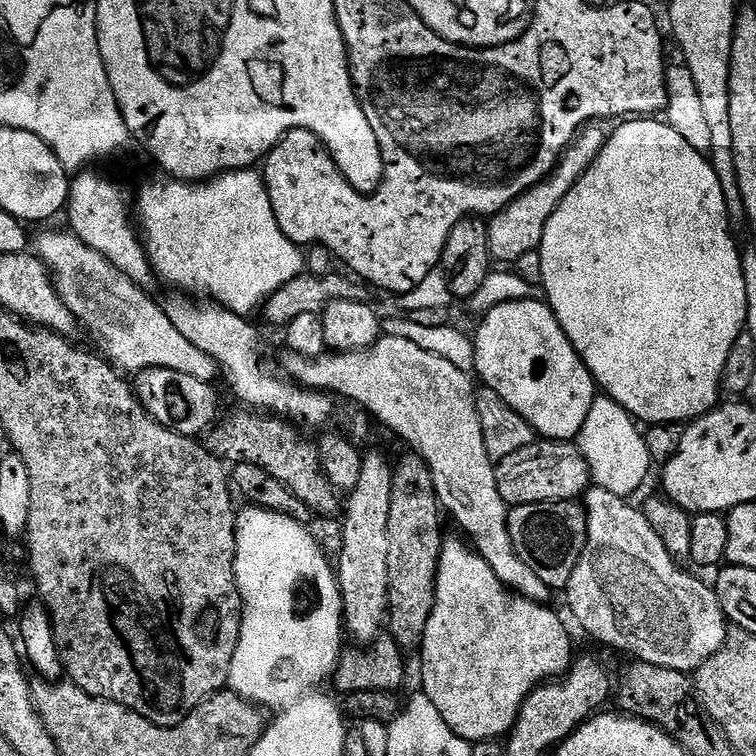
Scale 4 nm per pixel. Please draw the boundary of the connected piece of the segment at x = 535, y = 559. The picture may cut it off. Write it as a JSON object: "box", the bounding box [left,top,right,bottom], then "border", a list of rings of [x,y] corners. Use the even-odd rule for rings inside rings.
{"box":[508,500,588,590],"border":[[[571,500],[509,507],[508,530],[518,558],[522,558],[546,586],[553,590],[567,589],[576,564],[588,545],[588,515],[583,507]]]}

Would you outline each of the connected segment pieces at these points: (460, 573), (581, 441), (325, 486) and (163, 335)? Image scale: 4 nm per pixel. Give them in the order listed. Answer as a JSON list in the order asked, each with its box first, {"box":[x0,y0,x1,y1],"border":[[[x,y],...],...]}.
[{"box":[418,539,574,742],"border":[[[445,539],[443,546],[440,548],[440,565],[436,571],[436,601],[434,602],[434,610],[430,614],[430,620],[426,622],[424,637],[418,649],[418,655],[420,655],[420,680],[424,683],[422,692],[423,695],[430,698],[430,702],[434,702],[434,706],[438,706],[438,714],[442,714],[442,718],[446,718],[446,726],[450,726],[450,730],[454,730],[454,734],[458,734],[463,740],[469,742],[500,740],[511,733],[528,695],[539,684],[562,676],[571,667],[574,659],[572,640],[568,637],[567,626],[560,621],[558,613],[551,612],[551,607],[548,604],[538,604],[533,600],[526,599],[525,596],[510,591],[496,577],[494,570],[490,570],[490,566],[486,566],[486,558],[482,558],[477,554],[471,543],[465,542],[463,539],[460,540]]]},{"box":[578,394,654,498],"border":[[[603,394],[597,395],[578,437],[579,450],[589,464],[591,483],[595,487],[610,490],[610,494],[615,496],[632,498],[643,486],[654,465],[646,450],[644,432],[636,427],[637,421],[625,408],[618,406],[618,402]]]},{"box":[207,410,342,517],"border":[[[256,410],[240,411],[244,412],[236,412],[228,417],[225,415],[207,433],[208,451],[232,466],[253,464],[266,470],[266,474],[278,478],[278,482],[282,482],[293,494],[302,498],[302,502],[306,502],[306,506],[317,517],[332,516],[335,512],[337,515],[341,511],[342,500],[336,488],[330,486],[322,470],[317,445],[313,441],[311,444],[297,425],[282,420],[279,416],[261,414]]]},{"box":[34,230,218,381],"border":[[[70,230],[63,231],[42,233],[37,240],[34,240],[35,255],[48,267],[52,283],[56,286],[56,293],[76,319],[77,325],[92,335],[93,342],[97,344],[95,347],[109,364],[125,373],[129,372],[128,374],[135,374],[147,368],[165,368],[182,370],[182,374],[190,374],[193,378],[215,381],[218,369],[214,358],[202,354],[198,346],[193,346],[186,338],[182,338],[182,334],[174,330],[174,322],[166,318],[163,307],[159,303],[155,304],[144,293],[145,289],[141,285],[135,284],[128,276],[118,271],[109,260],[102,258],[102,254],[90,250],[90,246],[86,246],[86,242],[79,240]]]}]

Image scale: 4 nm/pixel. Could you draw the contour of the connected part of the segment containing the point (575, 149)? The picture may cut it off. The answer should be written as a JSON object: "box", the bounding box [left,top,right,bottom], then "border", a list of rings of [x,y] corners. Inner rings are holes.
{"box":[487,122,609,266],"border":[[[600,122],[581,127],[580,131],[572,137],[572,142],[568,145],[560,163],[557,164],[555,172],[543,184],[531,188],[527,194],[510,202],[510,206],[506,206],[487,221],[490,254],[493,261],[500,263],[501,260],[502,263],[512,266],[518,258],[522,258],[522,254],[530,254],[539,249],[554,210],[558,210],[562,198],[570,194],[573,186],[584,177],[588,167],[596,161],[598,154],[606,146],[609,135],[609,129]]]}

